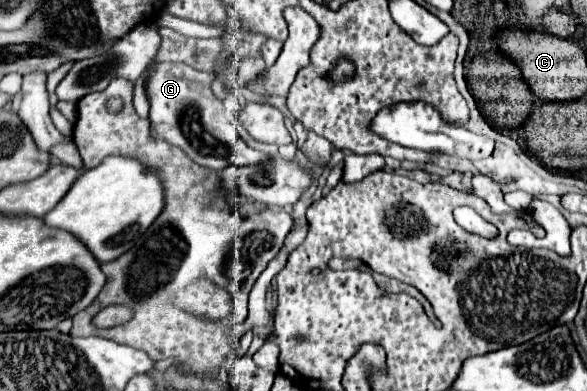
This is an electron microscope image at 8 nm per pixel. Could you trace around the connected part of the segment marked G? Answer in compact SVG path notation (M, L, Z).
M155 62L147 72L147 94L151 102L151 132L155 138L163 138L179 148L183 148L189 158L205 168L225 170L231 164L247 166L255 162L263 162L269 156L249 148L239 134L223 120L223 104L211 92L213 74L197 72L187 64L171 64L171 62Z

